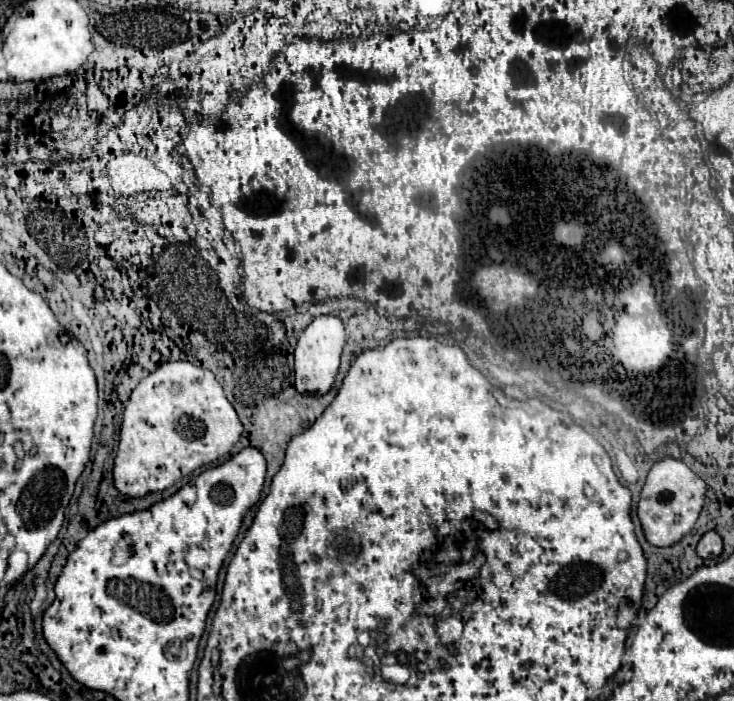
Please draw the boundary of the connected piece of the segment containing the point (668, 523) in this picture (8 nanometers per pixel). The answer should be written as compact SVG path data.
M664 458L656 462L648 472L636 510L646 540L654 546L672 546L674 542L682 540L694 528L694 522L700 516L700 510L704 506L704 494L704 480L698 478L684 462L674 458Z

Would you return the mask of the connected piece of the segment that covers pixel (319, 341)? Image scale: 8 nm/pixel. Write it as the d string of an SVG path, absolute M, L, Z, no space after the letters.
M336 316L314 318L314 322L300 334L296 350L294 350L296 390L300 394L322 396L332 388L332 384L336 380L336 374L338 374L338 368L340 368L340 358L342 358L344 344L346 344L344 326Z

